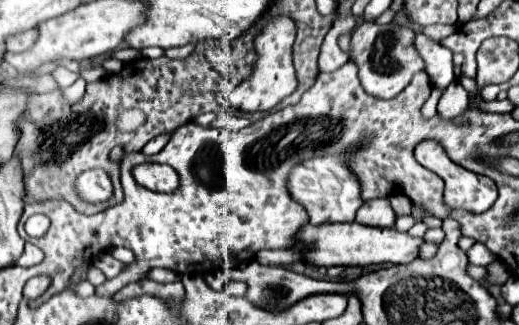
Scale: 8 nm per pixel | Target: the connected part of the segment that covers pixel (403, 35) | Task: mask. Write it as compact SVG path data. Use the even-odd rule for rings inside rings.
M361 23L351 33L351 51L349 61L355 61L359 69L359 81L363 89L379 99L393 99L409 85L413 73L425 69L423 59L417 55L413 43L415 33L405 25L377 25L377 23Z

